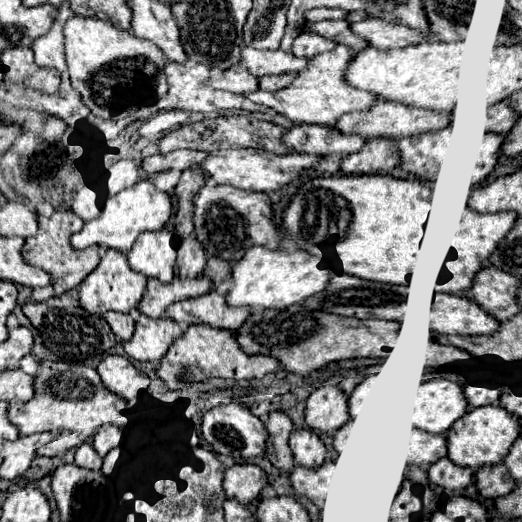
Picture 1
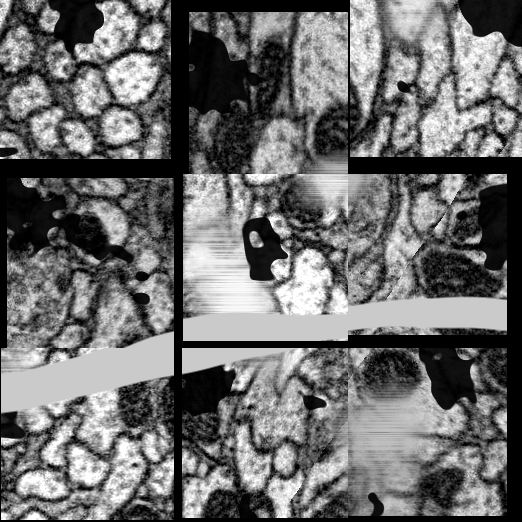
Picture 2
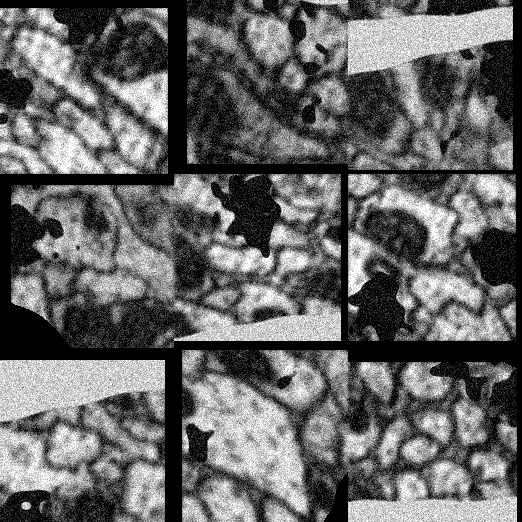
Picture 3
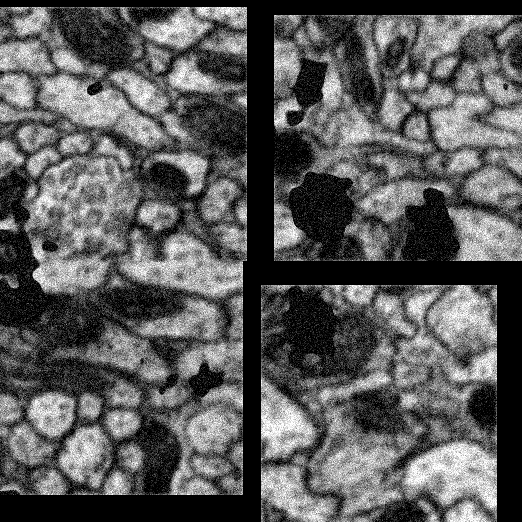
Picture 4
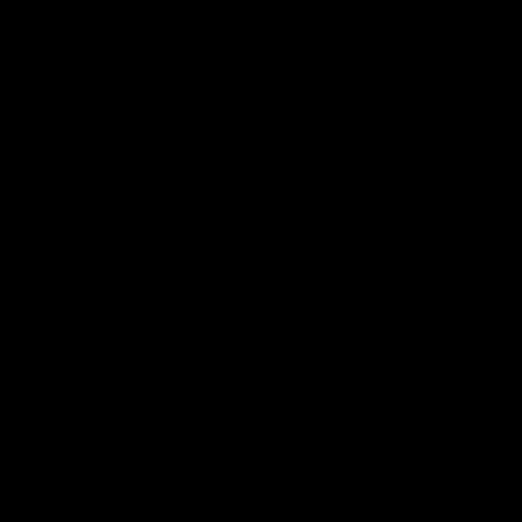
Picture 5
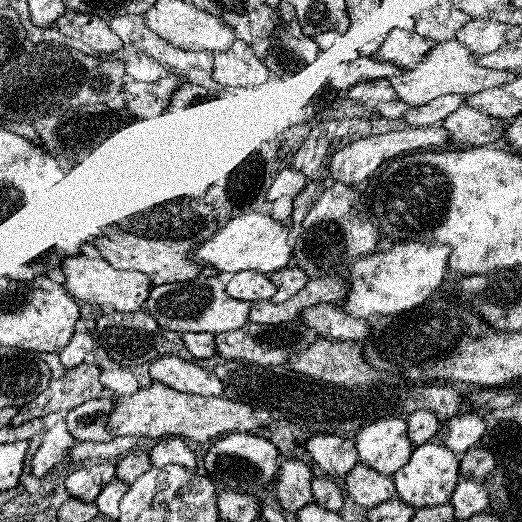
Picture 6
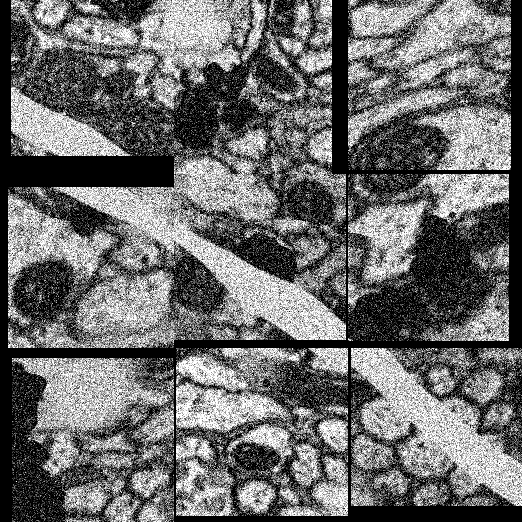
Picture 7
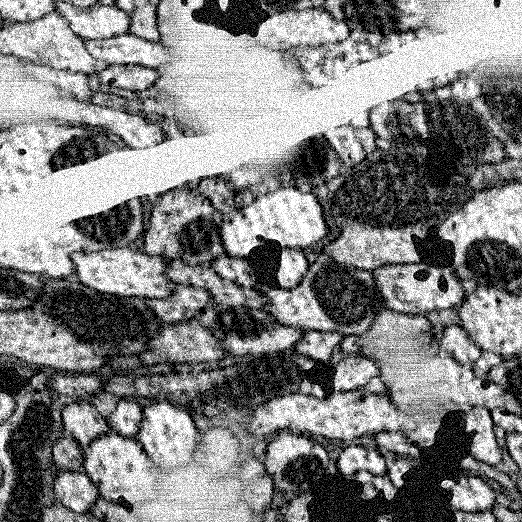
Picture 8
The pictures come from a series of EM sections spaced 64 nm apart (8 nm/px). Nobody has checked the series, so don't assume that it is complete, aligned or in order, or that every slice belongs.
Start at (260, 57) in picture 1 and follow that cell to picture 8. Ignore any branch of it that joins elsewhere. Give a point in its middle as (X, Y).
(100, 22)

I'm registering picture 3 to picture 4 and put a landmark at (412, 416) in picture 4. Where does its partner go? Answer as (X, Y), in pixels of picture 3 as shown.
(467, 127)

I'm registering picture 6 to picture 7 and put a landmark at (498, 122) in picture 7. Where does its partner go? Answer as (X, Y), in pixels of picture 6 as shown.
(508, 164)

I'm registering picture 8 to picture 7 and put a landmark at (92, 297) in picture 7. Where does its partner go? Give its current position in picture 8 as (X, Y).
(455, 273)

